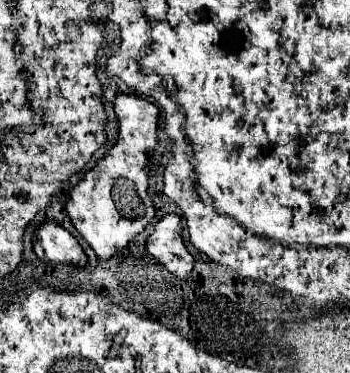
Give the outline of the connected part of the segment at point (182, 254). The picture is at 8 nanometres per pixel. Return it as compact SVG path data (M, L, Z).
M165 215L155 231L147 239L147 251L163 263L175 277L189 277L195 267L195 257L185 249L181 237L181 219L179 215Z

